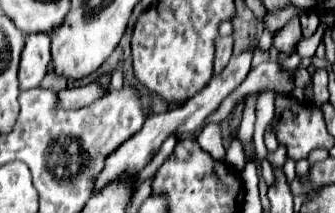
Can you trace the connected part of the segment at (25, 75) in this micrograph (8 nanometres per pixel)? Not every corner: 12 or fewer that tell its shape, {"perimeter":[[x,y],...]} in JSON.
{"perimeter":[[29,34],[19,62],[21,90],[49,70],[49,36]]}

